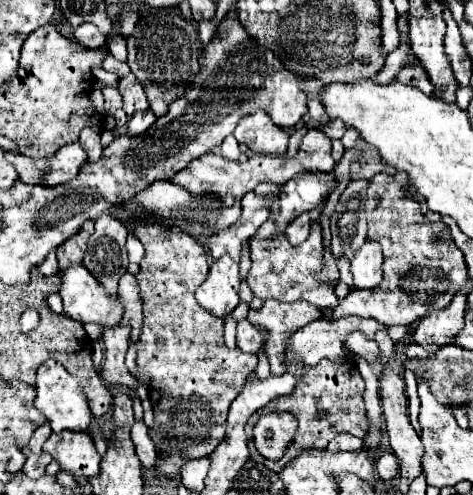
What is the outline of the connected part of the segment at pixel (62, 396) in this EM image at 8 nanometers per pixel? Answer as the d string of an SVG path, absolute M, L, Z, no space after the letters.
M48 359L46 363L42 363L38 367L34 387L36 387L34 405L38 411L44 413L44 417L48 419L54 433L60 433L66 429L70 429L70 431L88 429L88 425L92 423L92 413L90 413L90 407L86 405L86 397L82 397L82 387L80 387L78 379L70 377L70 373L66 373L66 369L58 361Z

